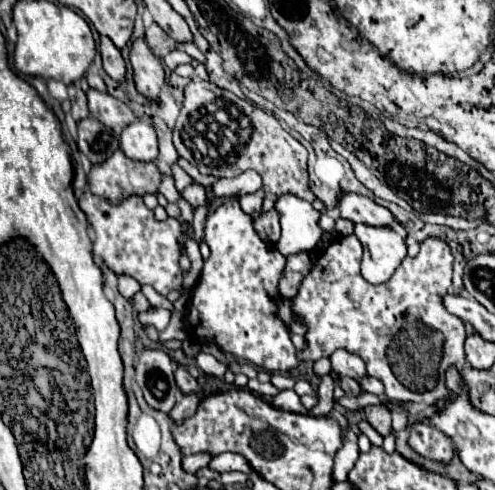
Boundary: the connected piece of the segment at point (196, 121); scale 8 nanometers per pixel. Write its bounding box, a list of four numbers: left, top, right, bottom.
[172,81,316,203]

